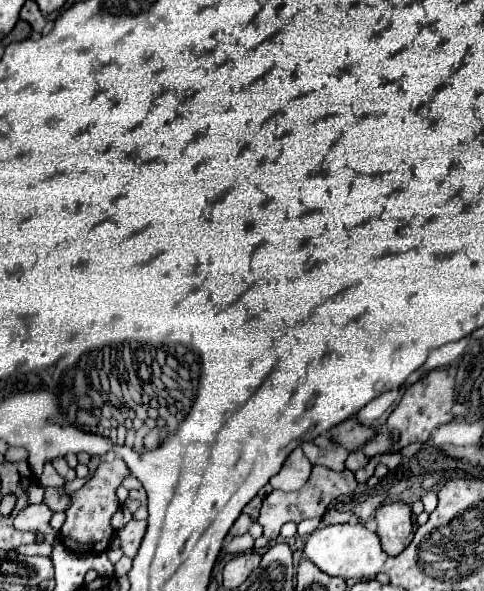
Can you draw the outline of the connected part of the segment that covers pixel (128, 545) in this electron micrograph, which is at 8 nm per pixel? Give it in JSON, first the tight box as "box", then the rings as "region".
{"box":[118,519,146,555],"region":[[[132,519],[130,523],[126,523],[120,531],[118,531],[118,537],[120,537],[120,543],[122,543],[122,551],[126,555],[136,555],[140,543],[142,543],[142,537],[146,533],[146,521],[136,521]]]}

